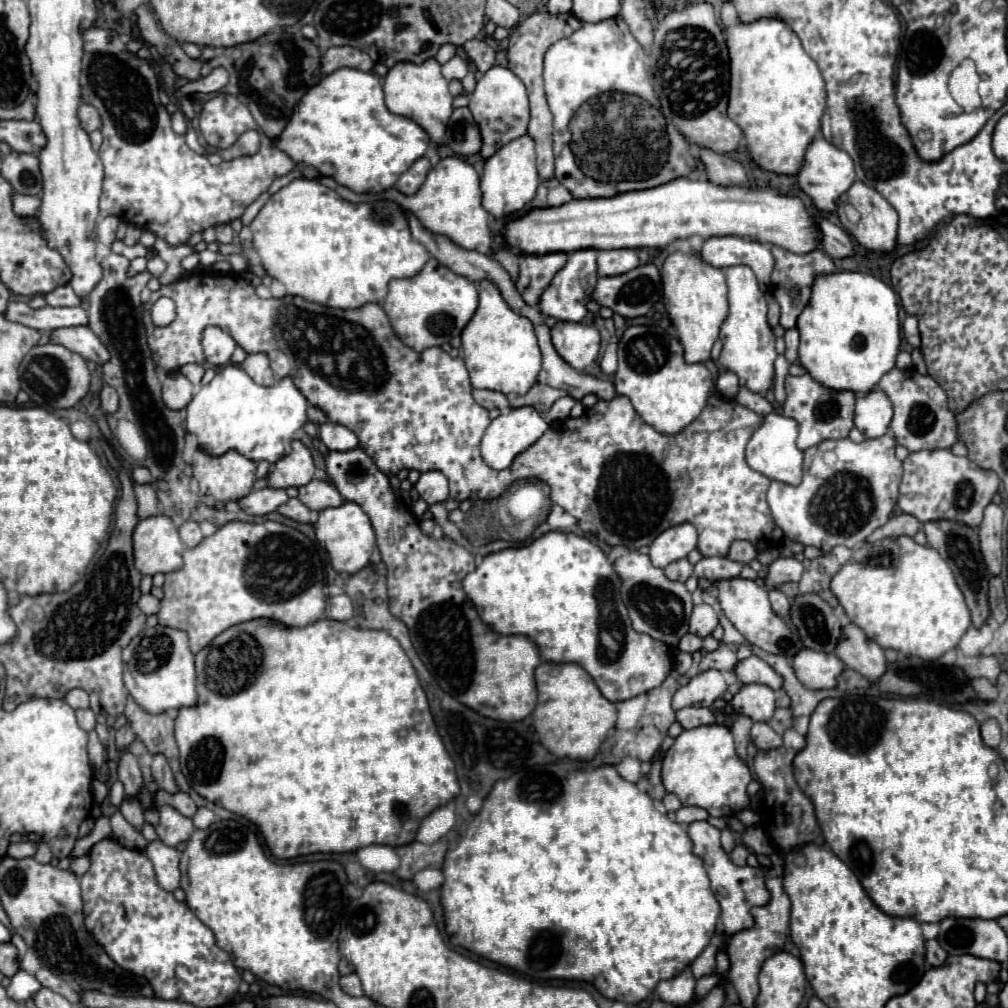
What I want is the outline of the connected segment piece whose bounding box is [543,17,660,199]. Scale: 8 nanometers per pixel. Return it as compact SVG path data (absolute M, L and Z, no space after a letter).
M611 17L601 23L584 23L573 35L553 43L545 53L545 95L551 113L555 115L555 177L561 185L569 189L569 193L577 199L589 197L613 197L617 193L627 193L627 183L595 183L595 179L587 179L579 167L575 167L575 157L571 155L571 147L567 143L569 131L567 123L579 107L603 91L621 91L629 95L639 95L651 105L659 106L660 101L653 85L651 85L651 65L649 65L651 48L644 48L635 43L635 37L627 31L627 25L621 17Z

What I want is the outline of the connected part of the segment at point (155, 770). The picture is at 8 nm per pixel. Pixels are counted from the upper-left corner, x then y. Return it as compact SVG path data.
M157 753L153 755L153 761L151 761L151 773L153 773L153 779L155 783L165 789L165 791L177 791L177 785L175 785L175 779L173 779L173 771L165 759L165 755Z

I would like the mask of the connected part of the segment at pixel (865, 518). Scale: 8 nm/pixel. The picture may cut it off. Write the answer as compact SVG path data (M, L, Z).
M883 435L877 439L865 439L861 443L853 443L851 439L837 439L837 441L823 441L815 447L805 451L803 463L803 481L799 485L787 485L781 481L771 481L767 491L767 503L777 527L783 535L791 541L803 545L815 545L823 551L831 551L837 545L857 547L871 535L877 527L885 525L891 519L899 497L899 483L901 483L901 461L895 457L895 439L893 435Z

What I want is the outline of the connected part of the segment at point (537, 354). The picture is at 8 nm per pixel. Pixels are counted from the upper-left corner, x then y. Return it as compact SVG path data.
M479 281L477 289L479 307L461 331L463 361L467 365L471 385L477 389L501 391L505 395L523 395L537 383L537 375L541 369L541 351L537 345L533 323L527 317L515 313L491 281Z

